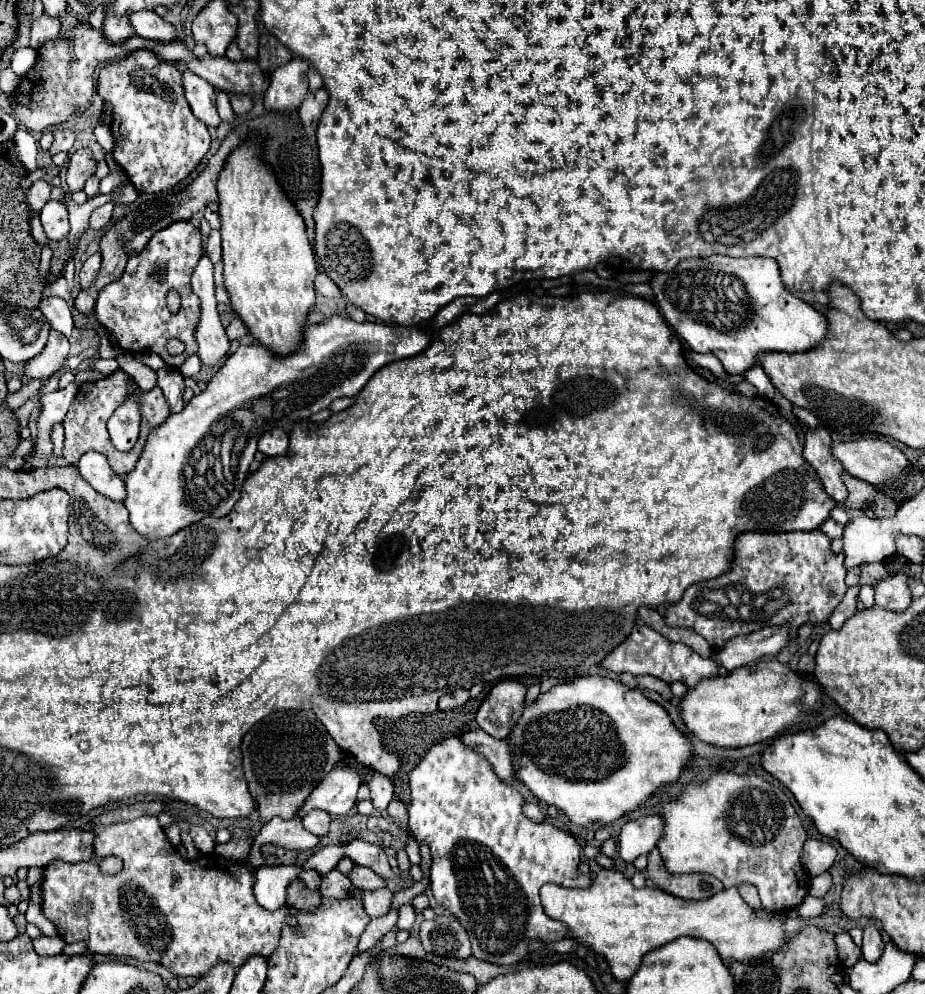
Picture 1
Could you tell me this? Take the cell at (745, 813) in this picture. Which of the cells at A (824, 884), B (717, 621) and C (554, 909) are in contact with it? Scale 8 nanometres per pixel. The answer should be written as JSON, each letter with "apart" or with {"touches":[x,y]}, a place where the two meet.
{"A":{"touches":[809,885]},"B":"apart","C":{"touches":[773,910]}}

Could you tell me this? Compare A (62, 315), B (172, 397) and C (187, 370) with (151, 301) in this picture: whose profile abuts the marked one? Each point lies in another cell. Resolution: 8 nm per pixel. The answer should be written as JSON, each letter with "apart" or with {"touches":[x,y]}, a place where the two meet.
{"A":"apart","B":{"touches":[172,368]},"C":{"touches":[184,360]}}

